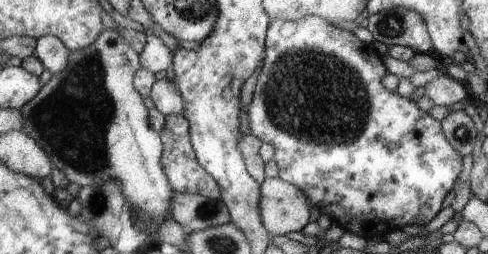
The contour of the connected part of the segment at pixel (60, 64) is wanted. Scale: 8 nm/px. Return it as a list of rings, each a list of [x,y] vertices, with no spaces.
[[[53,34],[41,36],[37,40],[34,55],[51,74],[61,73],[68,68],[72,51],[66,43]]]

